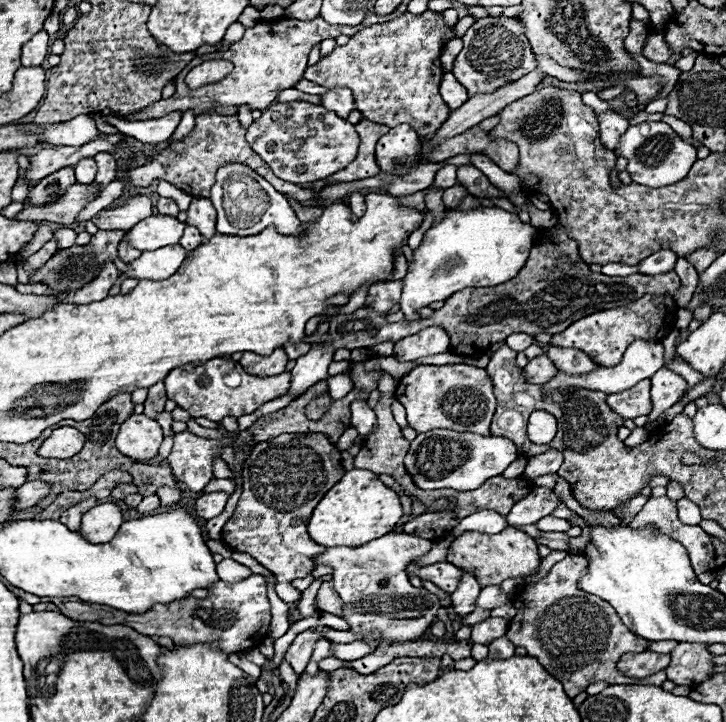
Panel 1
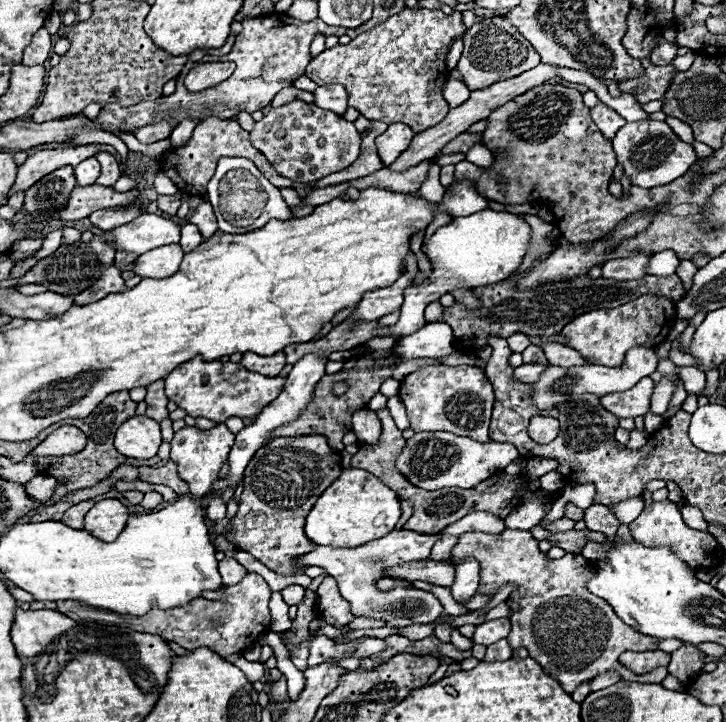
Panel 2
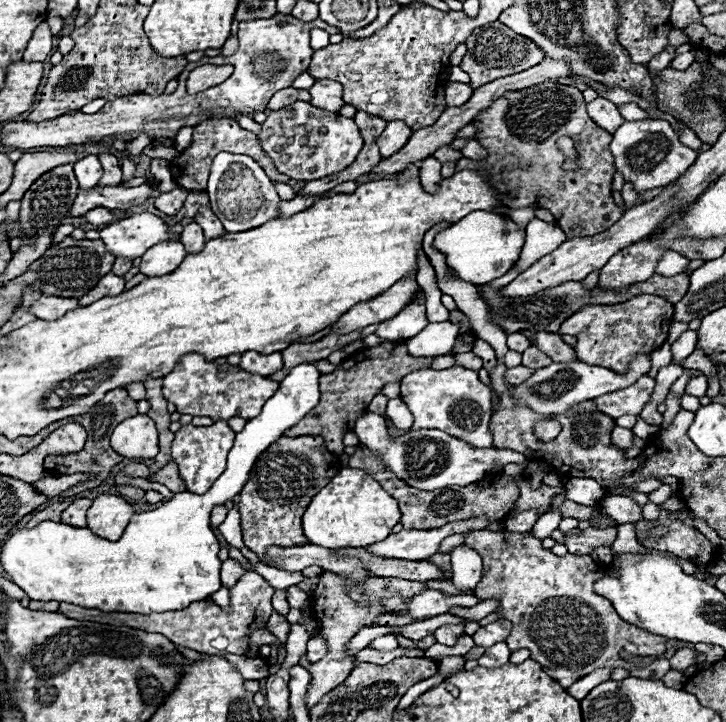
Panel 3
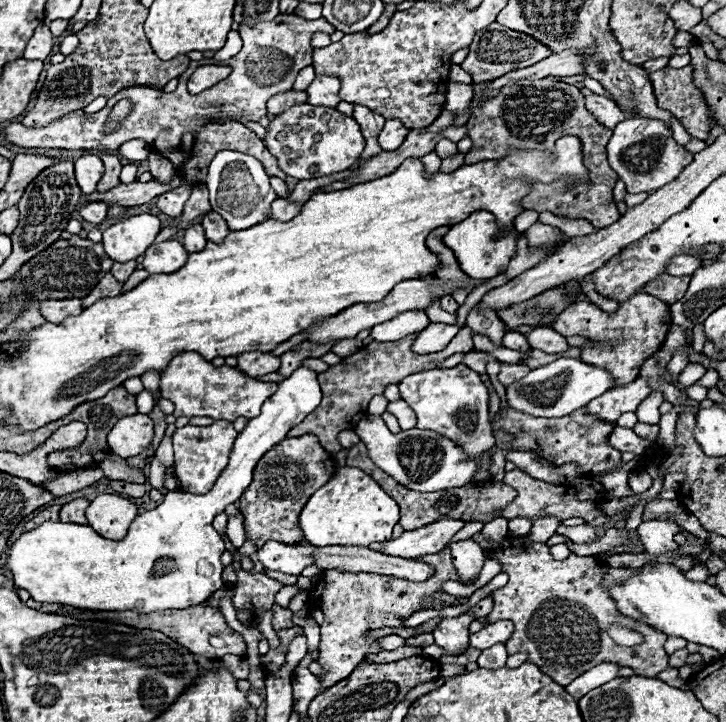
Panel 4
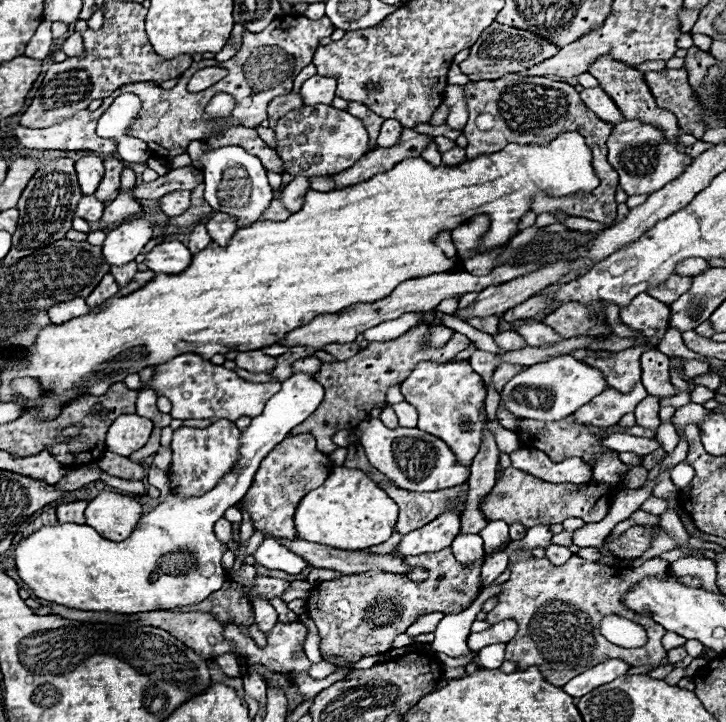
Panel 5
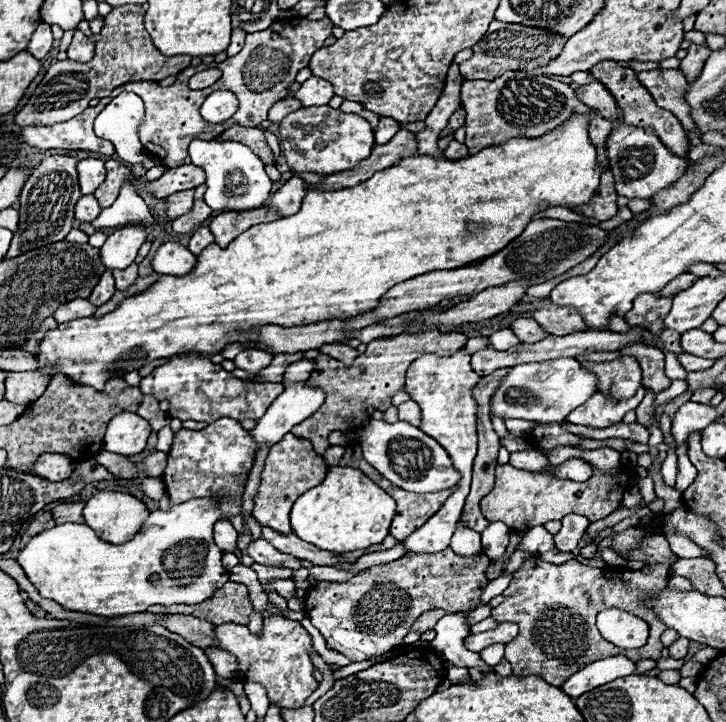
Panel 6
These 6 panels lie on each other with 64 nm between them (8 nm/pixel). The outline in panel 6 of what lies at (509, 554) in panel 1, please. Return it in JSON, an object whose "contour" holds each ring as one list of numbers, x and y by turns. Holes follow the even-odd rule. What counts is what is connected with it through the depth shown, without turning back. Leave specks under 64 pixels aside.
{"contour":[[530,554,522,566,512,574,510,586,504,590,504,602,492,608,492,618,498,622,520,624,518,636,506,644,506,660,512,664,516,676,538,674,552,686,562,686,572,672,592,664,592,660,602,660,604,656,628,656,634,662,658,660,662,656,660,634,666,626,654,616,652,608,640,604,648,594,662,590,668,582,668,564,648,564,648,572,642,570,618,570,618,568,592,568,576,558,554,566,540,560,540,554],[606,608,620,608,628,614,642,618,650,626,648,644,636,650,622,650,606,642,598,628,596,616]]}

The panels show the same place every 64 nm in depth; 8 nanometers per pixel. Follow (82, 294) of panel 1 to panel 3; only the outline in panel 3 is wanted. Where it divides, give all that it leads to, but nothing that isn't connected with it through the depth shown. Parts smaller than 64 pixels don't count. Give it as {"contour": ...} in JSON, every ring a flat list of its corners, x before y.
{"contour":[[108,272,106,276,100,278,100,282,90,290,86,292,82,298,78,298,78,304,80,306,88,306,104,296,116,296,120,292,125,291,125,280,122,276,116,276,114,272]]}

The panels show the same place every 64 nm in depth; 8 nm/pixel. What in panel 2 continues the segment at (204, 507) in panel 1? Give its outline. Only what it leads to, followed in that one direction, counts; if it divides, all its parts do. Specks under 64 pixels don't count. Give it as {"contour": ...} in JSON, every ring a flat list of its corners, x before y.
{"contour":[[212,498,208,504,206,504,206,518,210,522,218,522,226,516,226,502,222,498]]}

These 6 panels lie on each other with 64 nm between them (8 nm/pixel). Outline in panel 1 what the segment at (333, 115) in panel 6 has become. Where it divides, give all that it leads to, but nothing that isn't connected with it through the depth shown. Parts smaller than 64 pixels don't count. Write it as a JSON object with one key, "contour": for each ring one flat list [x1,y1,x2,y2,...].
{"contour":[[276,102,250,124,246,130,246,142,278,178,292,184,306,184,324,180,346,168,358,154,360,138,350,122,322,106,308,102]]}

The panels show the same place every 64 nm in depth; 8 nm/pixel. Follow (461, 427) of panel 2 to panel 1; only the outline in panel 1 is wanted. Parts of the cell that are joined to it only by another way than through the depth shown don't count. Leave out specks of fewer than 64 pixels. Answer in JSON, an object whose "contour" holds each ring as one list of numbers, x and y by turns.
{"contour":[[420,364,398,382,394,398,404,404,408,424,418,434,434,428,448,428,456,432,474,432,488,436,488,428,496,410,490,376,484,368,468,364]]}

